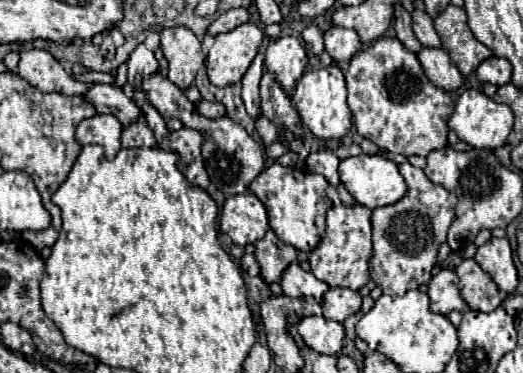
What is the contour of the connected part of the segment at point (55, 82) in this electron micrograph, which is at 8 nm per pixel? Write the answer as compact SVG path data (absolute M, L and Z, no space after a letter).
M41 49L21 51L19 77L43 93L57 91L63 95L85 95L93 85L73 79L51 53Z

